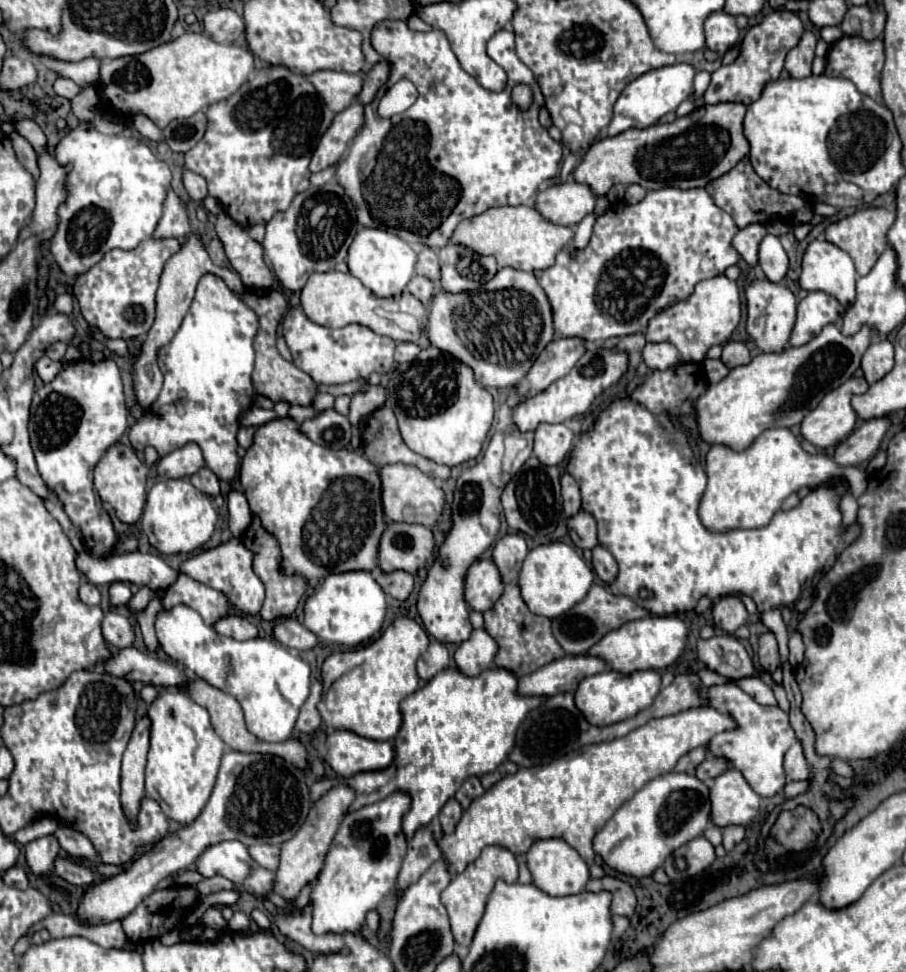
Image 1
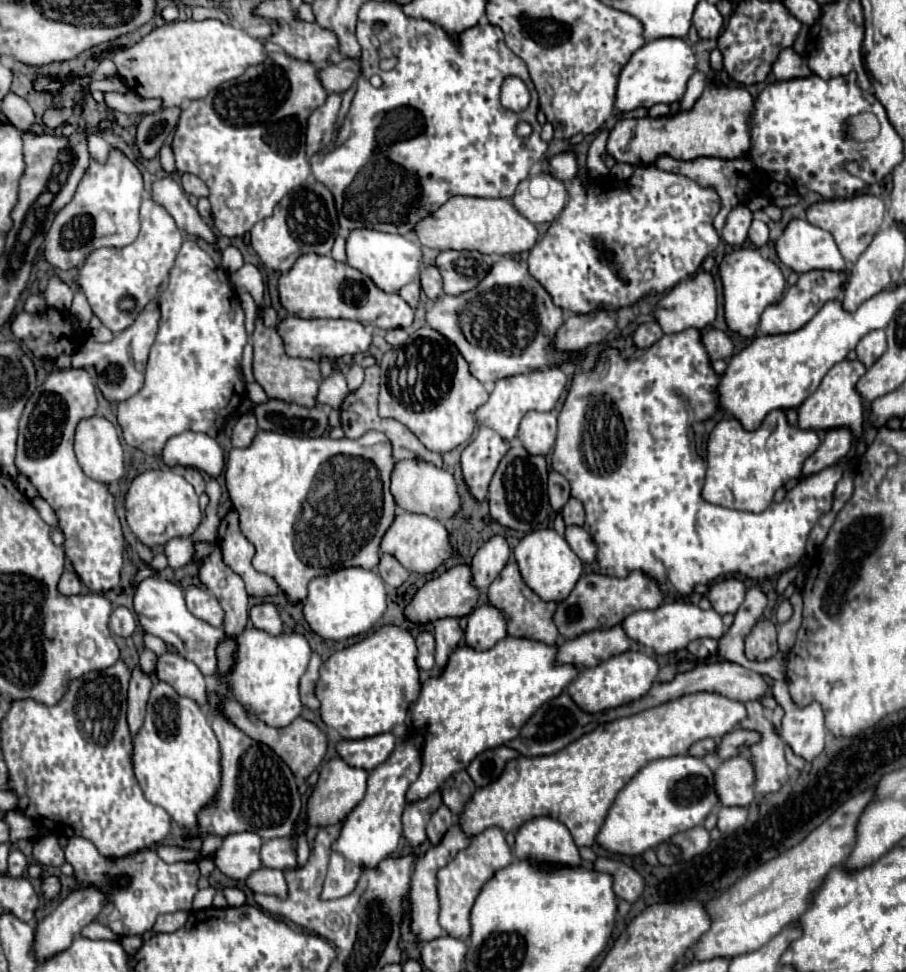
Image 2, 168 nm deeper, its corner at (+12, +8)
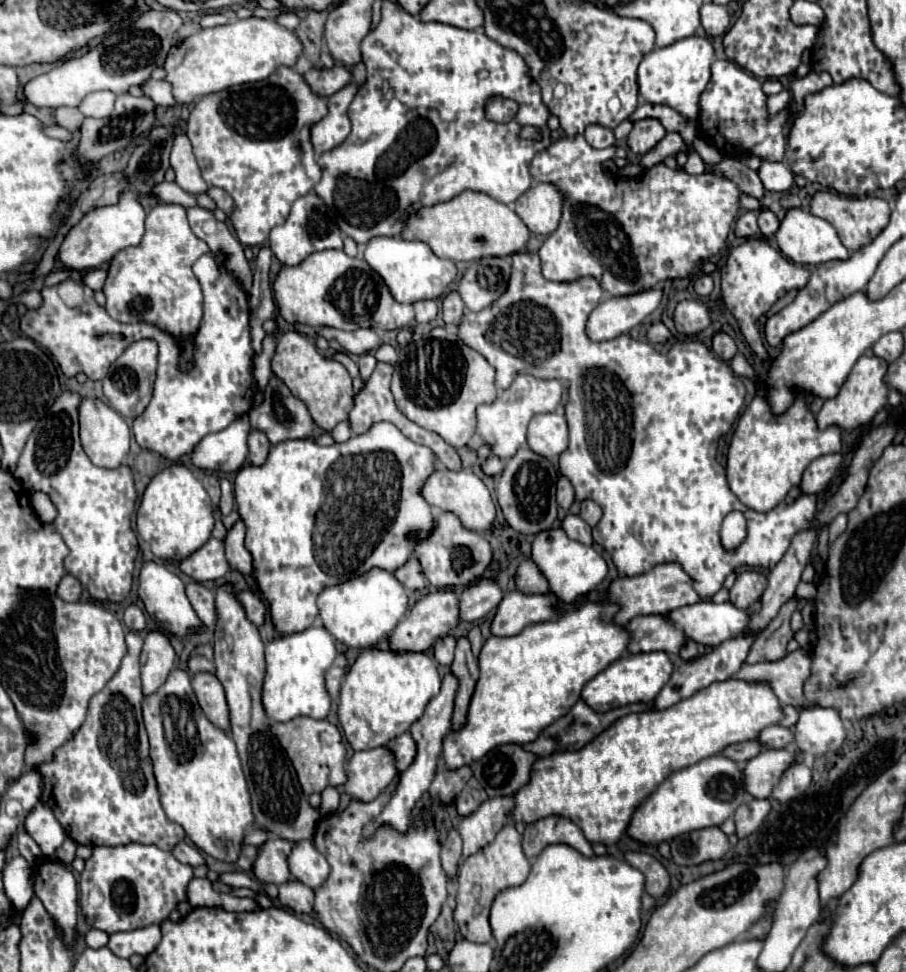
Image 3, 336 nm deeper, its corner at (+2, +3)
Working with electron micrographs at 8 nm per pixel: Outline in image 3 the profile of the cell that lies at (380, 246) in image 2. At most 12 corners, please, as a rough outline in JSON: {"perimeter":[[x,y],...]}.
{"perimeter":[[375,237],[365,261],[399,303],[441,299],[457,265],[423,241]]}

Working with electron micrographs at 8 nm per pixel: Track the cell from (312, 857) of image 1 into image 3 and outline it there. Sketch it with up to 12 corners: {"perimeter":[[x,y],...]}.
{"perimeter":[[387,745],[349,759],[343,789],[371,801],[391,783],[395,755]]}

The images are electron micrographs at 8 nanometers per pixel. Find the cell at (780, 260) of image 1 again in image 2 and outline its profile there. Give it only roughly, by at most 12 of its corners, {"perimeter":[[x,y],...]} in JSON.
{"perimeter":[[753,220],[749,242],[761,248],[769,242],[769,228],[761,220]]}

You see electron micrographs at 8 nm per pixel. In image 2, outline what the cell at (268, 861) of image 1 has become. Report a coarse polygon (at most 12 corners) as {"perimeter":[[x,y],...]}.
{"perimeter":[[271,838],[261,846],[267,868],[293,870],[297,866],[295,840]]}

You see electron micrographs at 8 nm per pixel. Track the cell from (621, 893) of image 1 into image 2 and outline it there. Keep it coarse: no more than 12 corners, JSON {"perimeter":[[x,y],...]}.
{"perimeter":[[597,858],[593,870],[615,878],[617,898],[635,902],[643,878],[619,860]]}

